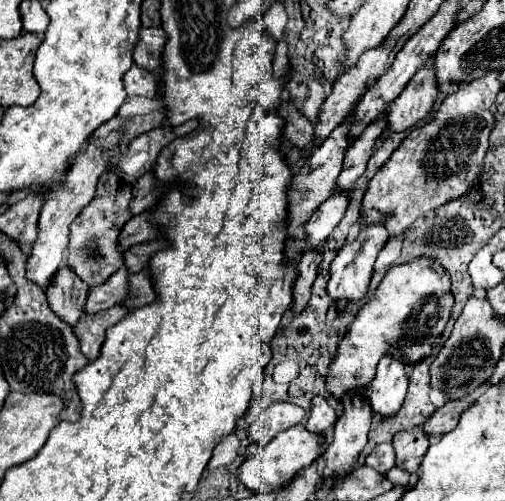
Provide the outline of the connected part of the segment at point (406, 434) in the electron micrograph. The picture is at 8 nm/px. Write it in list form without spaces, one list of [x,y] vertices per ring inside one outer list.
[[[417,427],[411,431],[401,431],[393,437],[393,449],[397,455],[397,465],[409,473],[415,473],[419,469],[419,463],[429,447],[429,439],[425,433]]]

